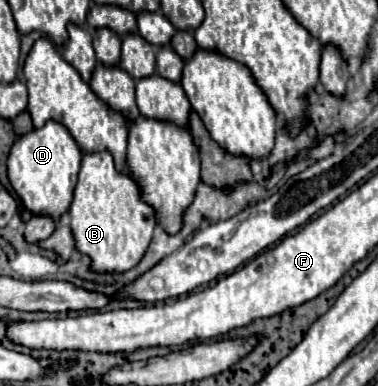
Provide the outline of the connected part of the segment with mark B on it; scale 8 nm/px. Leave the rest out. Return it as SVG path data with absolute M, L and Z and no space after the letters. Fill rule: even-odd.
M108 151L100 153L88 153L82 159L78 183L74 189L74 201L70 205L70 229L74 237L74 247L90 257L90 271L96 273L124 273L140 263L144 257L148 243L152 239L152 231L156 225L154 209L140 201L138 185L130 179L128 171L118 173L112 161L112 155Z

